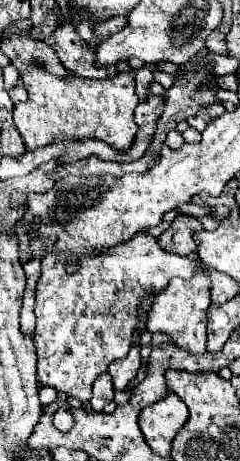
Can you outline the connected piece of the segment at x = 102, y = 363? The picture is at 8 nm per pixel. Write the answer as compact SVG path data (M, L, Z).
M139 233L135 235L135 239L131 239L131 243L123 243L119 247L115 247L115 251L107 251L107 255L99 255L99 259L87 259L87 263L83 263L83 267L79 267L79 271L75 275L67 275L63 271L63 259L59 259L57 255L45 255L41 259L41 275L39 275L39 281L37 281L37 299L35 299L35 331L33 331L33 341L37 345L37 357L39 357L39 363L37 363L37 371L39 371L39 381L43 385L49 385L49 387L55 387L57 391L65 391L69 393L71 397L87 403L91 399L91 385L93 381L107 371L109 363L117 361L117 359L123 359L123 355L129 353L129 347L131 347L131 335L135 331L135 319L137 319L137 311L135 307L139 307L139 299L143 299L143 295L157 295L157 291L163 291L169 281L173 277L193 277L195 273L199 273L201 267L191 259L191 257L179 257L179 255L171 255L169 251L163 251L159 245L157 245L157 239L145 235L145 233Z

